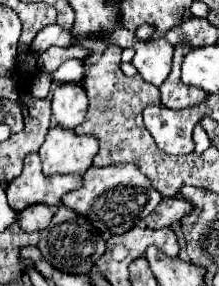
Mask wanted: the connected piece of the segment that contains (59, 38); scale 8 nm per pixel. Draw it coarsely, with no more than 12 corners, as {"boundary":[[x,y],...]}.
{"boundary":[[47,25],[35,37],[31,49],[43,53],[53,45],[69,47],[75,43],[71,31]]}

